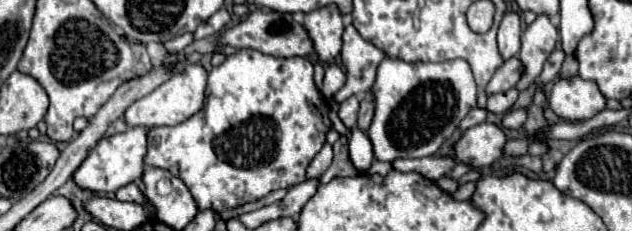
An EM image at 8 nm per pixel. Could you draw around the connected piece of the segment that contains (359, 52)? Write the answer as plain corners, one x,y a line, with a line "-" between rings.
348,25
344,29
342,41
344,41
344,45
342,45
340,57
342,57
342,63
346,67
348,81
334,95
334,99
338,103
342,103
344,99
348,99
350,95
362,95
362,93
366,93
372,87
372,83
374,83
378,63
386,57
384,51
380,51
372,43
364,41
360,37
360,33
352,25

